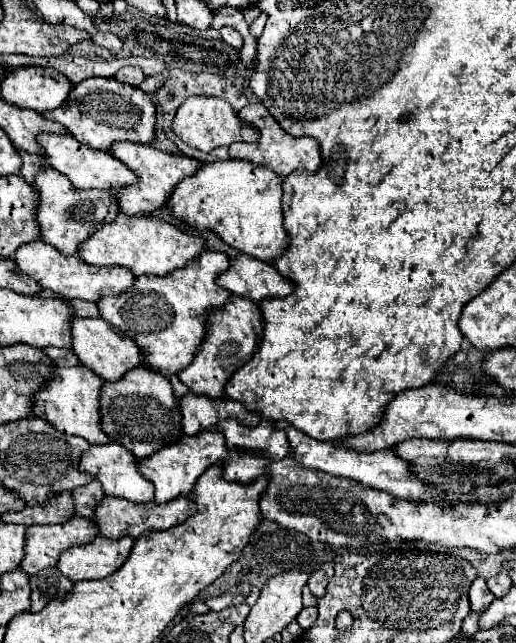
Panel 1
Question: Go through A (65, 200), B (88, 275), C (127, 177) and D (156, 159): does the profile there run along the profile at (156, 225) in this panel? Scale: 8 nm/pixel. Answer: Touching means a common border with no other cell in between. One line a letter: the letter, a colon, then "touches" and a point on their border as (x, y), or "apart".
A: touches (96, 230)
B: touches (107, 265)
C: apart
D: touches (132, 214)

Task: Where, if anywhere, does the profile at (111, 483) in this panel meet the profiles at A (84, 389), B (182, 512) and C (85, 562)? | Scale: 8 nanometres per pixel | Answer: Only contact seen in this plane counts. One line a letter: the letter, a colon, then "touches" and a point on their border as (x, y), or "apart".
A: touches (100, 444)
B: touches (129, 500)
C: apart

